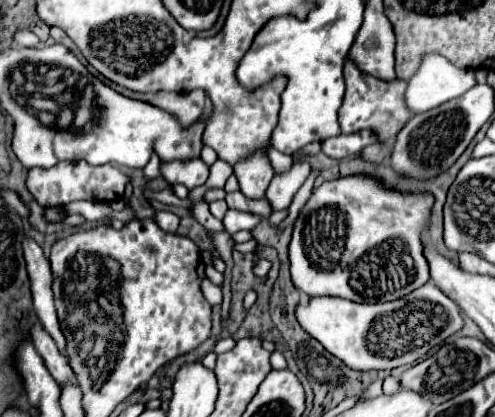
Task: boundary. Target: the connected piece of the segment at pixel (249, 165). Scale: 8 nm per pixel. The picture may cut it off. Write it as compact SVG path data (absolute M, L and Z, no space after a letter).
M267 147L259 149L255 155L249 155L247 159L239 159L239 163L233 165L233 173L239 181L239 187L243 195L251 199L263 199L265 189L273 177L273 167L267 157Z

